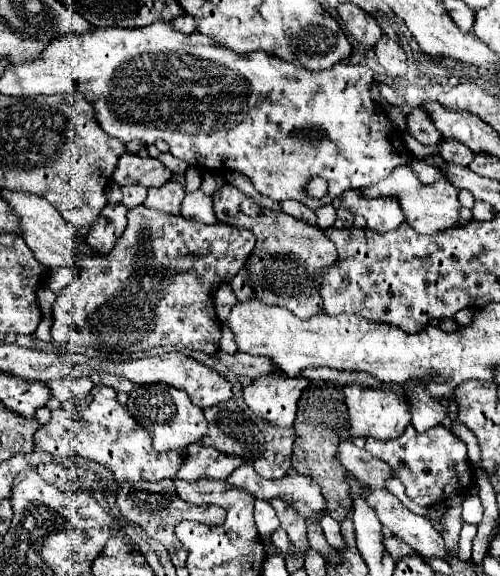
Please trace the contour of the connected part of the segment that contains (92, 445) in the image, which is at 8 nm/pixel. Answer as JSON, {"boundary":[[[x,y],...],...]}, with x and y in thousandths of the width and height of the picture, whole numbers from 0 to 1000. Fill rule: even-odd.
{"boundary":[[[214,670],[186,674],[186,698],[170,712],[118,708],[102,715],[102,729],[74,747],[74,785],[98,785],[118,795],[170,795],[214,809],[238,840],[246,837],[318,837],[330,830],[350,830],[374,781],[334,781],[314,785],[306,778],[298,750],[278,740],[278,733],[258,719],[254,705],[234,698],[234,681]]]}

